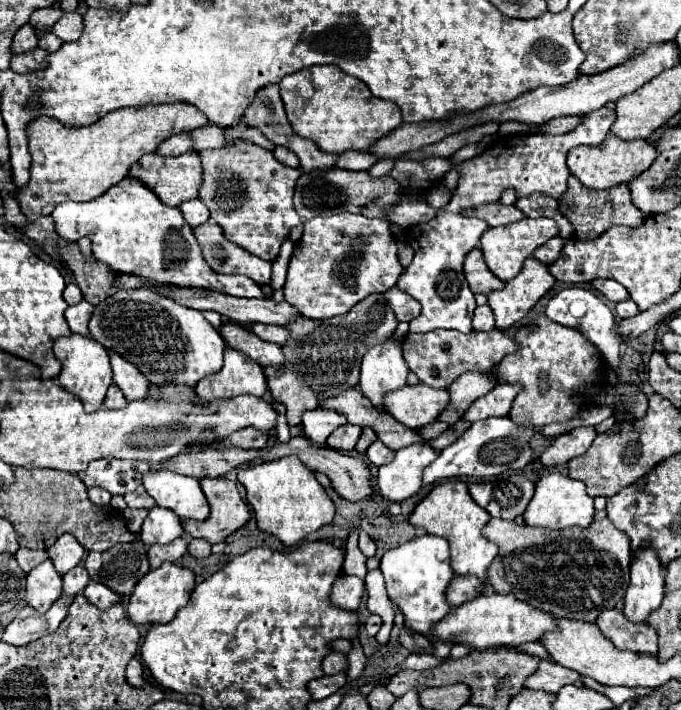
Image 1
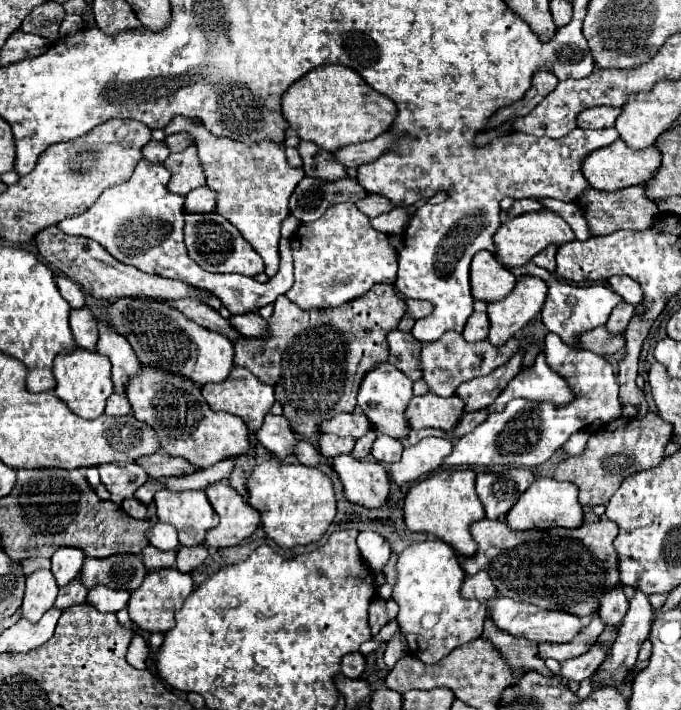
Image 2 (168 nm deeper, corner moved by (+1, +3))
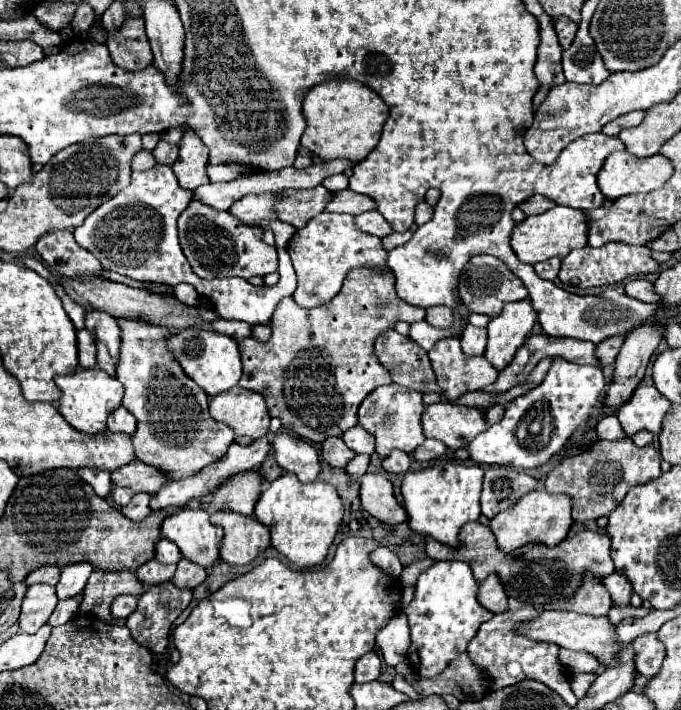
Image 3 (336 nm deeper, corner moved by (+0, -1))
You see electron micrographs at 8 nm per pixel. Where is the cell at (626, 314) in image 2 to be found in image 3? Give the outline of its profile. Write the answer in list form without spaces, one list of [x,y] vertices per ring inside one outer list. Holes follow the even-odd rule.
[[[609,337],[603,343],[599,343],[597,353],[595,353],[595,357],[599,357],[599,367],[611,365],[617,359],[621,345],[623,345],[623,337]]]

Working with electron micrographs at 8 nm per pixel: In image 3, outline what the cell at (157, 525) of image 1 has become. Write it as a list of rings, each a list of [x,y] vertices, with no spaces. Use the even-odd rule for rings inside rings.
[[[161,539],[157,543],[157,549],[155,549],[155,559],[161,561],[161,563],[179,563],[181,551],[179,551],[179,547],[173,541]]]

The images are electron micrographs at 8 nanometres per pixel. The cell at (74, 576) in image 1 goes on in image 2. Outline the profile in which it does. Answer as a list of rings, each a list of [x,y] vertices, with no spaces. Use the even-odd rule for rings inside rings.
[[[76,577],[76,581],[70,581],[70,585],[60,587],[54,607],[58,607],[58,609],[68,609],[70,605],[84,603],[84,601],[86,601],[86,595],[88,595],[88,589],[82,585],[80,577]]]

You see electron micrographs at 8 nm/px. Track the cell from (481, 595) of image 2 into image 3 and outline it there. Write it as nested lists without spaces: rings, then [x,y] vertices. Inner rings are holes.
[[[493,573],[493,575],[489,575],[483,583],[481,583],[481,587],[479,587],[479,603],[485,607],[485,609],[489,609],[489,611],[493,611],[493,613],[503,613],[503,611],[507,611],[507,595],[505,595],[505,591],[503,591],[503,585],[501,585],[501,581],[499,581],[499,577]]]

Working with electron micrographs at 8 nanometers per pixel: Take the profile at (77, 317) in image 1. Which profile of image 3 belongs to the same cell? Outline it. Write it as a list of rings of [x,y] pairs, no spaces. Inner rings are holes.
[[[87,329],[77,333],[77,347],[79,347],[79,365],[83,369],[87,369],[87,367],[93,369],[97,365],[97,361],[95,361],[97,347],[95,347],[95,341]]]

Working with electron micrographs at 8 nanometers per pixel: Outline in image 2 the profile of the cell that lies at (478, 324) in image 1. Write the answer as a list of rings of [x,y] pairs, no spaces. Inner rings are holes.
[[[472,313],[472,317],[468,319],[466,327],[464,327],[464,339],[466,341],[480,341],[488,337],[488,315],[486,313]]]

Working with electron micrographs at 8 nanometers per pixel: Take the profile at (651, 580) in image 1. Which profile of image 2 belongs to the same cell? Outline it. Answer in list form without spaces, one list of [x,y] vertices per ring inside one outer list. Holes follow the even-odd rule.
[[[638,589],[634,591],[628,613],[624,615],[622,625],[618,627],[618,639],[612,645],[608,661],[604,661],[604,665],[592,677],[594,681],[604,681],[604,685],[618,685],[632,671],[638,657],[638,649],[648,639],[650,625],[654,619],[654,609],[648,599],[650,595]]]

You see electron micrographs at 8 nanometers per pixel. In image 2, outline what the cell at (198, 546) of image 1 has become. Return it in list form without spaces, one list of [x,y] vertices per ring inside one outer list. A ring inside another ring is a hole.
[[[194,545],[194,547],[180,547],[178,549],[178,557],[176,557],[176,567],[184,573],[190,573],[192,569],[196,569],[200,563],[204,563],[204,559],[208,557],[208,549],[204,545]]]

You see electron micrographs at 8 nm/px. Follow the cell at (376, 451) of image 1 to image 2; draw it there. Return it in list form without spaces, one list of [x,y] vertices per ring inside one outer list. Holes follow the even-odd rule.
[[[378,435],[378,439],[372,445],[372,457],[378,463],[394,463],[402,457],[402,443],[394,437],[386,437],[386,435]]]

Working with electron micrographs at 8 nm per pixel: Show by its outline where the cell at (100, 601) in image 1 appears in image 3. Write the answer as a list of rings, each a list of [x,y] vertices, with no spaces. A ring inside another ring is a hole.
[[[133,595],[115,597],[115,601],[111,605],[111,613],[115,619],[119,619],[119,617],[127,619],[135,609],[137,609],[137,597],[133,597]]]

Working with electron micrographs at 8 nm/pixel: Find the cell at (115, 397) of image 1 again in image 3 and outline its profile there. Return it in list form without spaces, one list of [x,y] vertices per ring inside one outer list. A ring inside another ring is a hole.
[[[119,407],[115,409],[109,419],[107,419],[107,427],[111,433],[125,433],[125,435],[133,435],[135,433],[135,417],[125,409],[125,407]]]

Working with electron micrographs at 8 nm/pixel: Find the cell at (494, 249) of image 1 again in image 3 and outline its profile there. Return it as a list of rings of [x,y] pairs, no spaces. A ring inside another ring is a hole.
[[[555,205],[551,211],[527,217],[523,223],[519,223],[513,229],[511,235],[511,247],[519,261],[523,263],[539,263],[547,261],[551,257],[567,257],[569,251],[581,249],[587,245],[587,213],[583,209],[569,209]]]

